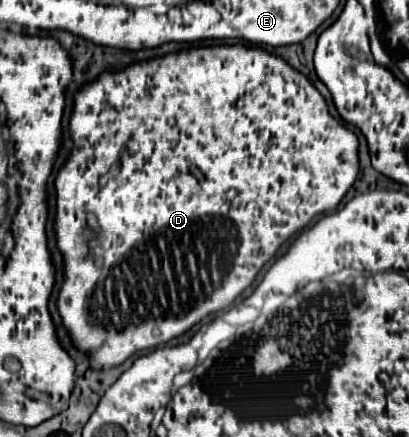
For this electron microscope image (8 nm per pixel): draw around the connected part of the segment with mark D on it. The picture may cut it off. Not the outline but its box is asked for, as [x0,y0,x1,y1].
[56,48,358,368]

